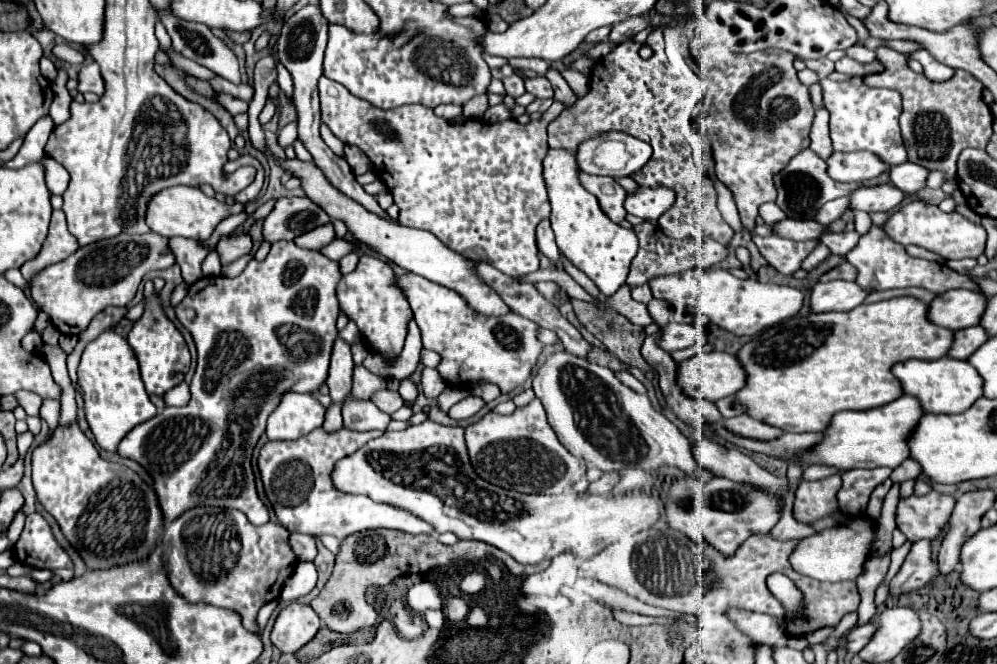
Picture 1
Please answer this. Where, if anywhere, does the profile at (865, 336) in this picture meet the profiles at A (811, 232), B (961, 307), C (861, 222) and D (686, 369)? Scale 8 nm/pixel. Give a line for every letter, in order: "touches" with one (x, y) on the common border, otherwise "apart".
A: apart
B: touches (935, 323)
C: apart
D: touches (744, 373)

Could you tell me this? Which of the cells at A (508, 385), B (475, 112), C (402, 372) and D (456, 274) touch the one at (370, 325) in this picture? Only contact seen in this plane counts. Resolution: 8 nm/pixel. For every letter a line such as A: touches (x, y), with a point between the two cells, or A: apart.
A: touches (405, 296)
B: apart
C: touches (402, 346)
D: touches (381, 257)

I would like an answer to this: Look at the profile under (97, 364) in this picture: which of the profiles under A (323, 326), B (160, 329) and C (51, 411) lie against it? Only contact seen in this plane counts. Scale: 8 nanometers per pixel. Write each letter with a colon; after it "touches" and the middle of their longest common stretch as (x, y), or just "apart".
A: touches (134, 427)
B: touches (138, 366)
C: apart

